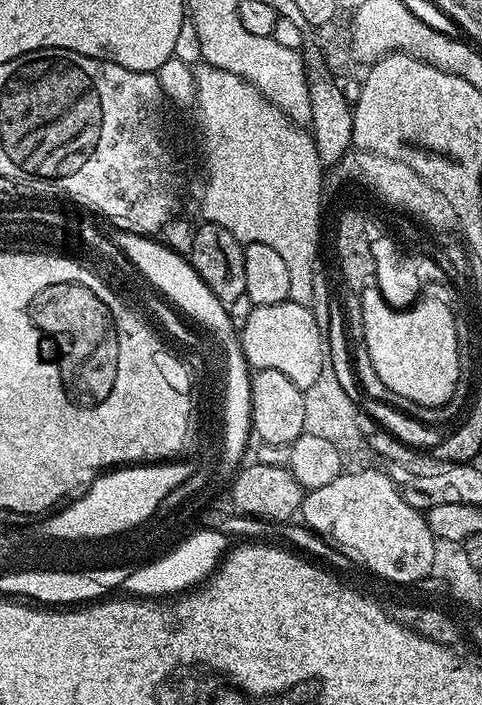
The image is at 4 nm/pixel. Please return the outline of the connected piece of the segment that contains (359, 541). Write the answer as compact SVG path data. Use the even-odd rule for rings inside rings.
M364 468L361 472L341 471L334 482L326 482L326 486L311 489L304 497L299 515L304 516L303 523L316 535L327 538L333 545L349 553L352 551L374 575L381 576L384 580L393 580L396 584L412 584L423 576L431 577L437 540L430 530L427 515L413 504L396 489L395 482L386 473L379 472L376 468Z

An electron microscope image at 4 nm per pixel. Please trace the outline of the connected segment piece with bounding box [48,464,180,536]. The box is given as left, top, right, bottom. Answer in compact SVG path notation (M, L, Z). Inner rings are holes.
M146 464L120 466L97 475L87 485L88 493L85 496L77 495L77 500L69 508L61 507L55 514L48 516L51 521L48 532L92 536L96 533L115 532L116 529L136 523L140 517L148 515L155 508L156 501L167 493L168 488L180 482L180 474L170 473L166 464L160 467Z

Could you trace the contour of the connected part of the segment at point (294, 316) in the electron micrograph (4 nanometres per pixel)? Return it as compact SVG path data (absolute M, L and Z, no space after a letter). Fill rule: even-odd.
M286 299L274 306L253 307L250 318L246 318L246 326L238 332L240 348L244 351L249 368L278 370L278 374L286 374L294 386L301 390L309 388L317 380L318 374L322 374L322 366L326 362L320 324L309 305L293 300Z

